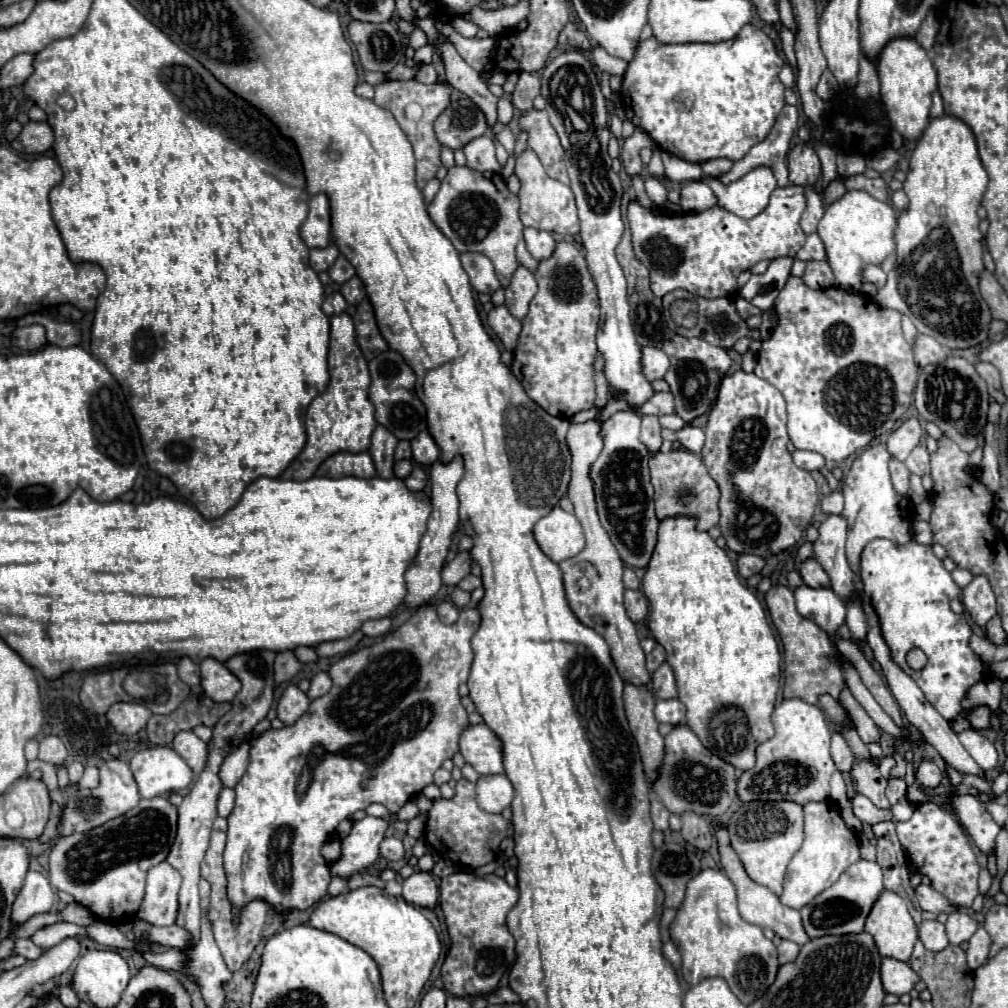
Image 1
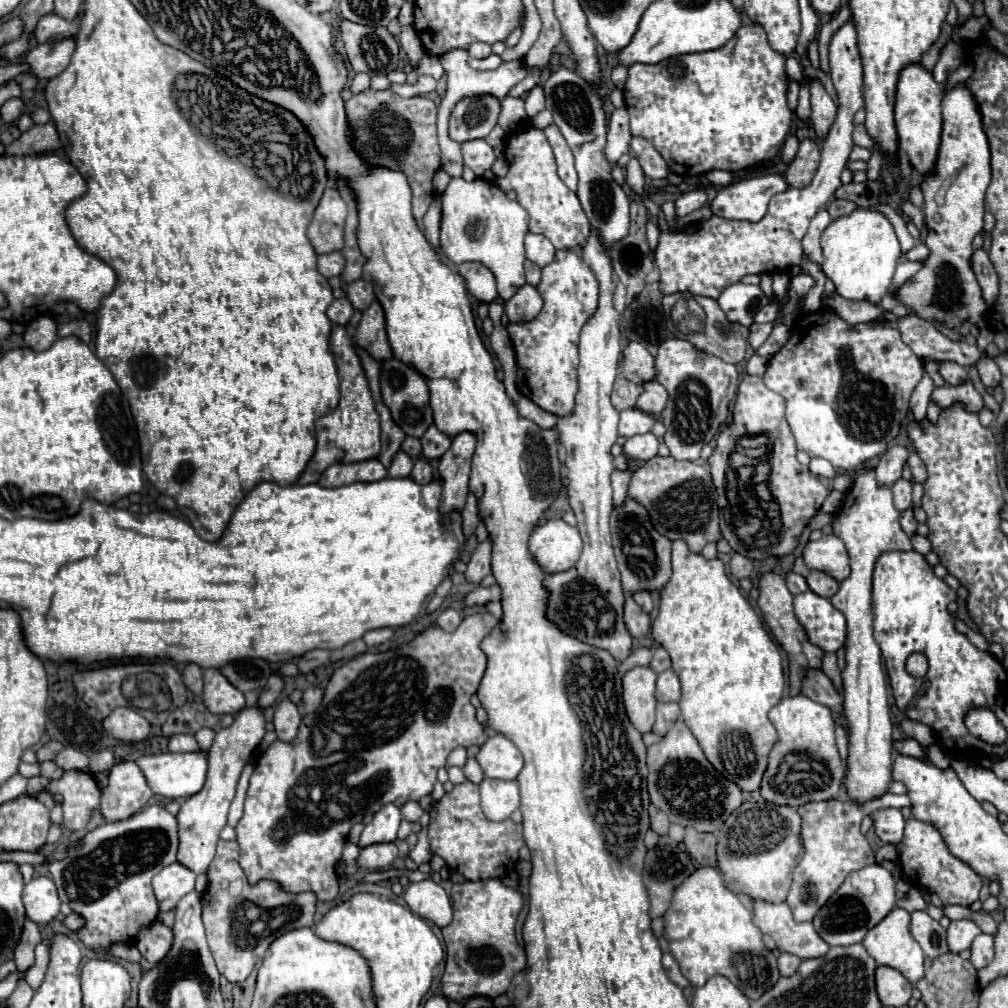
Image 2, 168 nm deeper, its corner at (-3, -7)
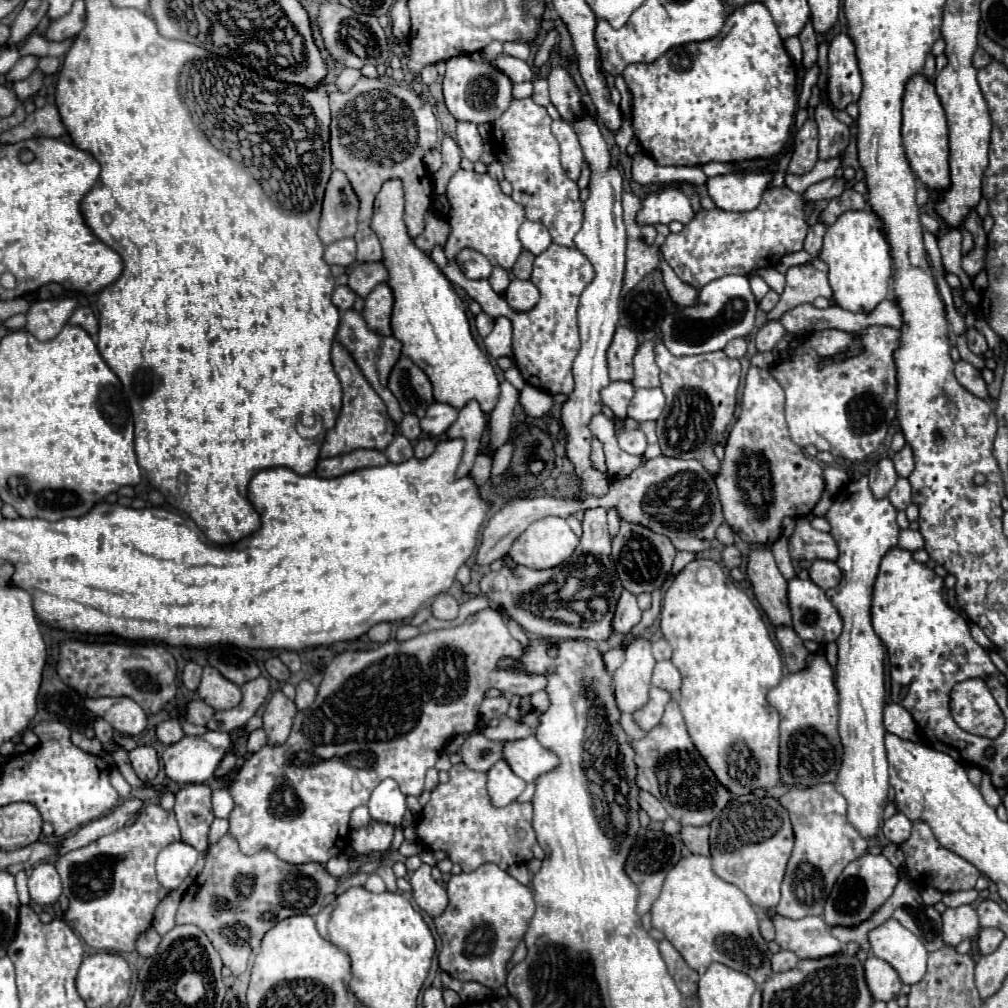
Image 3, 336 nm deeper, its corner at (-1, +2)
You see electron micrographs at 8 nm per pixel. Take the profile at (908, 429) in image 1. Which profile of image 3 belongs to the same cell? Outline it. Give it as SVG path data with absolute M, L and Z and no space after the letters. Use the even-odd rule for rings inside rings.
M889 458L877 462L877 468L869 470L869 488L873 490L875 498L885 498L889 490L895 486L895 482L897 482L897 472Z

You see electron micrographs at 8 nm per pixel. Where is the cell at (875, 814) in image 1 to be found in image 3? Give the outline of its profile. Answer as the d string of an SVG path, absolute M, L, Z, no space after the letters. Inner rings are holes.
M897 812L893 818L885 820L885 824L883 824L883 834L885 834L885 838L887 838L889 842L901 844L901 842L905 842L905 838L909 838L909 834L911 834L911 820L909 820L905 814Z

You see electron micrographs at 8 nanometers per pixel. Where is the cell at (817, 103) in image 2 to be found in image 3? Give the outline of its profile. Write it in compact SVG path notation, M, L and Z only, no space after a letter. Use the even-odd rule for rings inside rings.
M821 94L821 104L815 110L815 120L819 124L819 158L829 160L843 154L851 136L849 126L839 122L831 108L827 106L827 98Z

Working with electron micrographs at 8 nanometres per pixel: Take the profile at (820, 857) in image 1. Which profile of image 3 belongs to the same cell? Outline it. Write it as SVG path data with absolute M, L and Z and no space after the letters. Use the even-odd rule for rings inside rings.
M833 784L791 788L779 798L779 802L789 812L795 846L783 878L781 900L773 912L785 918L821 916L825 898L829 898L837 876L849 862L867 854L867 840L861 838L847 822L847 800L835 790Z

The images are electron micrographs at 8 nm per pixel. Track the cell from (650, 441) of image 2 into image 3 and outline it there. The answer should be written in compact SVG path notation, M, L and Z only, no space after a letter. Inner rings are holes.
M639 430L623 432L623 434L619 436L619 448L621 448L623 452L627 452L627 454L637 454L637 456L641 456L641 454L645 452L645 448L647 448L647 438L645 438L645 434L639 432Z

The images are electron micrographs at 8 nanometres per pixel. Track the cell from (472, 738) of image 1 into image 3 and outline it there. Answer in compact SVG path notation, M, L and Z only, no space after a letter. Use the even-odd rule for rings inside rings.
M535 736L507 742L503 758L525 782L533 782L541 774L547 774L559 766L559 758L551 750L545 750Z

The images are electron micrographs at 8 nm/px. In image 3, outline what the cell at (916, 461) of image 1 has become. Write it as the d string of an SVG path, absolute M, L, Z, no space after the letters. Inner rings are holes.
M905 444L897 454L893 454L893 464L895 464L895 470L897 470L897 476L901 478L907 478L915 466L915 460L913 460L913 452L911 448Z

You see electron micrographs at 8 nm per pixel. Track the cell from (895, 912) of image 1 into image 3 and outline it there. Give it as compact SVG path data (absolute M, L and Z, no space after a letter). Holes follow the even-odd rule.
M887 920L869 932L873 956L889 962L903 984L917 984L925 976L927 950L919 938L897 920Z

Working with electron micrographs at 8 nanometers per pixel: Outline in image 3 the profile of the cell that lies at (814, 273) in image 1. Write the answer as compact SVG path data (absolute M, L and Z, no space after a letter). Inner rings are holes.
M811 264L793 266L787 270L787 286L785 292L781 294L779 304L767 316L769 320L777 320L787 310L805 302L813 302L817 296L825 296L827 300L831 300L831 286L827 274L819 272Z

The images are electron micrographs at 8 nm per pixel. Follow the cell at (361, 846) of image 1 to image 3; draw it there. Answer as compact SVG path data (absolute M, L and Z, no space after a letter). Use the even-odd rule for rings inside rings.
M387 778L373 790L369 800L369 812L371 818L377 822L387 822L393 826L401 824L403 814L407 812L407 802L395 780Z

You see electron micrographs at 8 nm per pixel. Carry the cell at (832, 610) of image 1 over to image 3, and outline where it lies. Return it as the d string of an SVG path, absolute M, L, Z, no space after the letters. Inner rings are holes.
M791 578L787 598L793 616L793 630L801 640L829 644L841 634L843 622L837 608L813 580Z

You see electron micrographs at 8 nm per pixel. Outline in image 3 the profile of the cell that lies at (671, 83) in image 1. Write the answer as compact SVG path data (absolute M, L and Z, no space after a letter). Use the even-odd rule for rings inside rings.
M751 2L745 6L739 6L733 14L727 16L725 26L719 36L703 42L689 42L683 46L675 46L667 50L659 60L653 64L631 64L623 72L625 84L633 96L633 130L641 144L641 150L651 156L659 166L703 166L707 162L743 162L753 158L771 158L775 154L781 154L787 150L791 142L791 128L795 122L795 110L797 110L797 72L791 56L787 54L785 46L781 44L781 36L777 32L777 26L771 18L771 12L761 2Z

